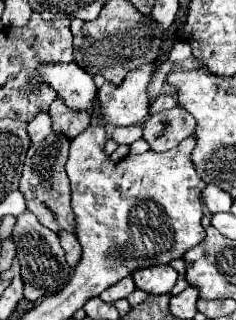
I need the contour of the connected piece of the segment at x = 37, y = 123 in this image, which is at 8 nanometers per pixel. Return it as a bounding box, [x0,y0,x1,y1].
[27,111,51,143]

